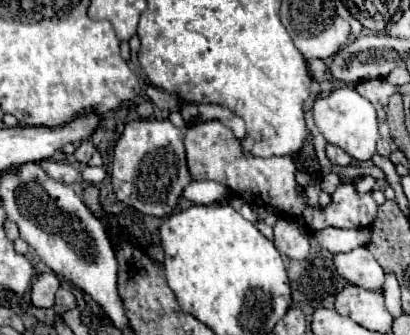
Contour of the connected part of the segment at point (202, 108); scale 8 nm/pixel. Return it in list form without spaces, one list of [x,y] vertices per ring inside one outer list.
[[[186,103],[180,107],[180,115],[186,123],[204,123],[204,121],[220,121],[224,123],[228,129],[232,129],[232,133],[238,139],[244,139],[246,135],[246,127],[244,121],[234,115],[230,109],[222,107],[222,105],[208,105],[208,103]]]

